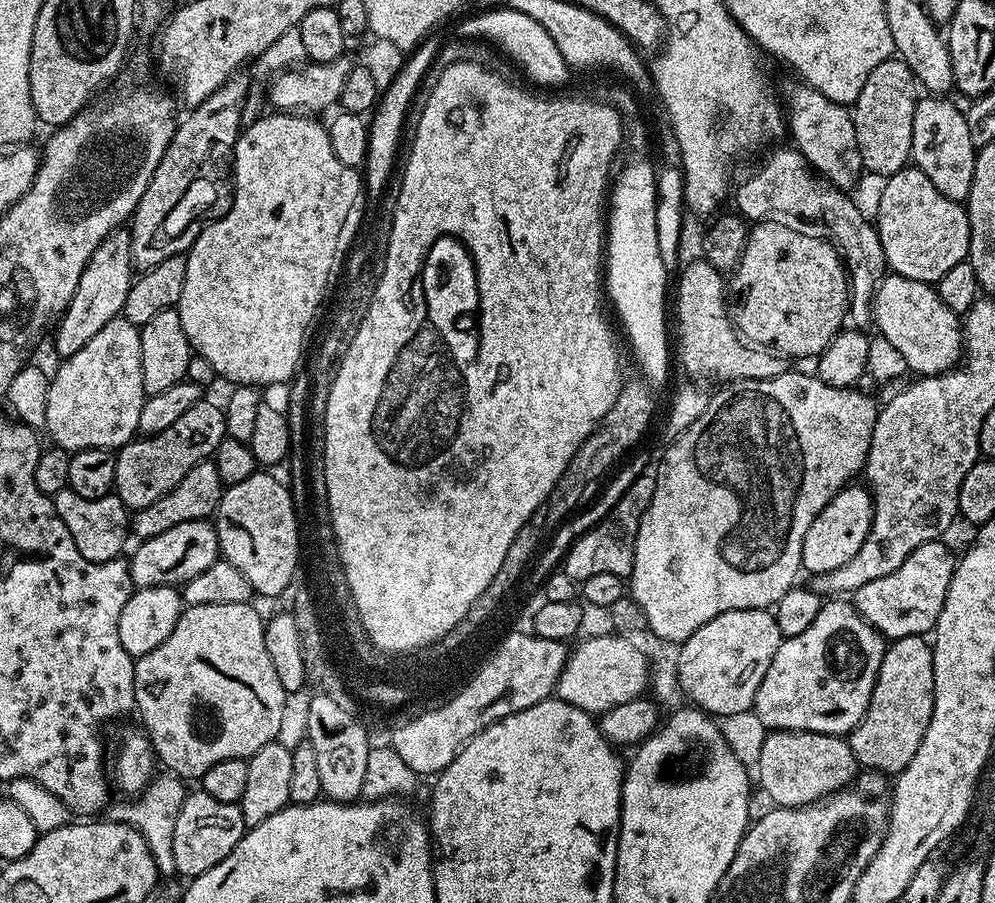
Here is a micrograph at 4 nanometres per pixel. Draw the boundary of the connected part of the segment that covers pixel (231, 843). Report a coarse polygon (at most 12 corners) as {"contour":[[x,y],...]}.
{"contour":[[187,793],[174,866],[201,876],[246,831],[239,804]]}

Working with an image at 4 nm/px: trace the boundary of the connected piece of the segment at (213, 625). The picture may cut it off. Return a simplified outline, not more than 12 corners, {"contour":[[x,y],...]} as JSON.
{"contour":[[185,607],[135,661],[156,759],[195,781],[284,724],[265,617]]}

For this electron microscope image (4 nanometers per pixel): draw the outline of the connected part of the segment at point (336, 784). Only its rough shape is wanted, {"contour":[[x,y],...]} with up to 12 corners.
{"contour":[[313,695],[308,736],[322,793],[361,799],[368,732],[337,697]]}

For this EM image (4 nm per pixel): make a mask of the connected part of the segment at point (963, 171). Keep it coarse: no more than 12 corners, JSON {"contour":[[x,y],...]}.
{"contour":[[940,94],[914,110],[911,163],[946,198],[970,194],[976,147]]}

